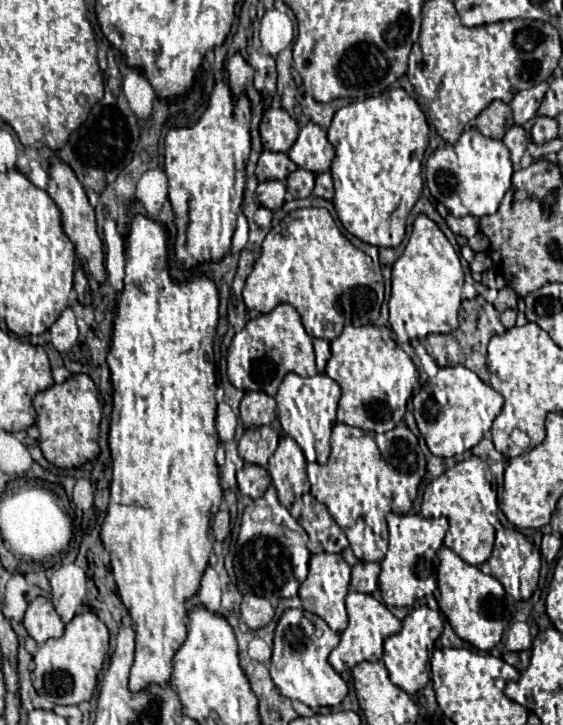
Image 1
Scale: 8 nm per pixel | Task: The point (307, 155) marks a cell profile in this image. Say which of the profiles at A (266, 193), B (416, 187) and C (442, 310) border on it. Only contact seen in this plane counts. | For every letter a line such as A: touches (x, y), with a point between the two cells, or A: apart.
A: apart
B: touches (333, 149)
C: apart

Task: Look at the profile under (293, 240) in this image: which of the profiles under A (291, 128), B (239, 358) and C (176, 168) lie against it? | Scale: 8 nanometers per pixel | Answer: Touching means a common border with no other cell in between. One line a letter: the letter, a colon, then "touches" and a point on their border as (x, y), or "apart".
A: apart
B: touches (295, 310)
C: apart

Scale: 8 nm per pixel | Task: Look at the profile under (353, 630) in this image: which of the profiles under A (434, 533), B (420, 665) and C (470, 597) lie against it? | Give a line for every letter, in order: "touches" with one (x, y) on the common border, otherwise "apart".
A: touches (382, 602)
B: touches (382, 648)
C: apart

